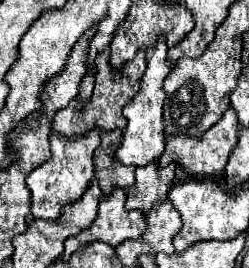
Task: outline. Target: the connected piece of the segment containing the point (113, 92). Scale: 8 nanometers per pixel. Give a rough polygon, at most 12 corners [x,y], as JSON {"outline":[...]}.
{"outline":[[147,52],[115,70],[95,58],[95,88],[55,118],[69,118],[69,134],[87,124],[125,128],[123,106],[139,90]]}

